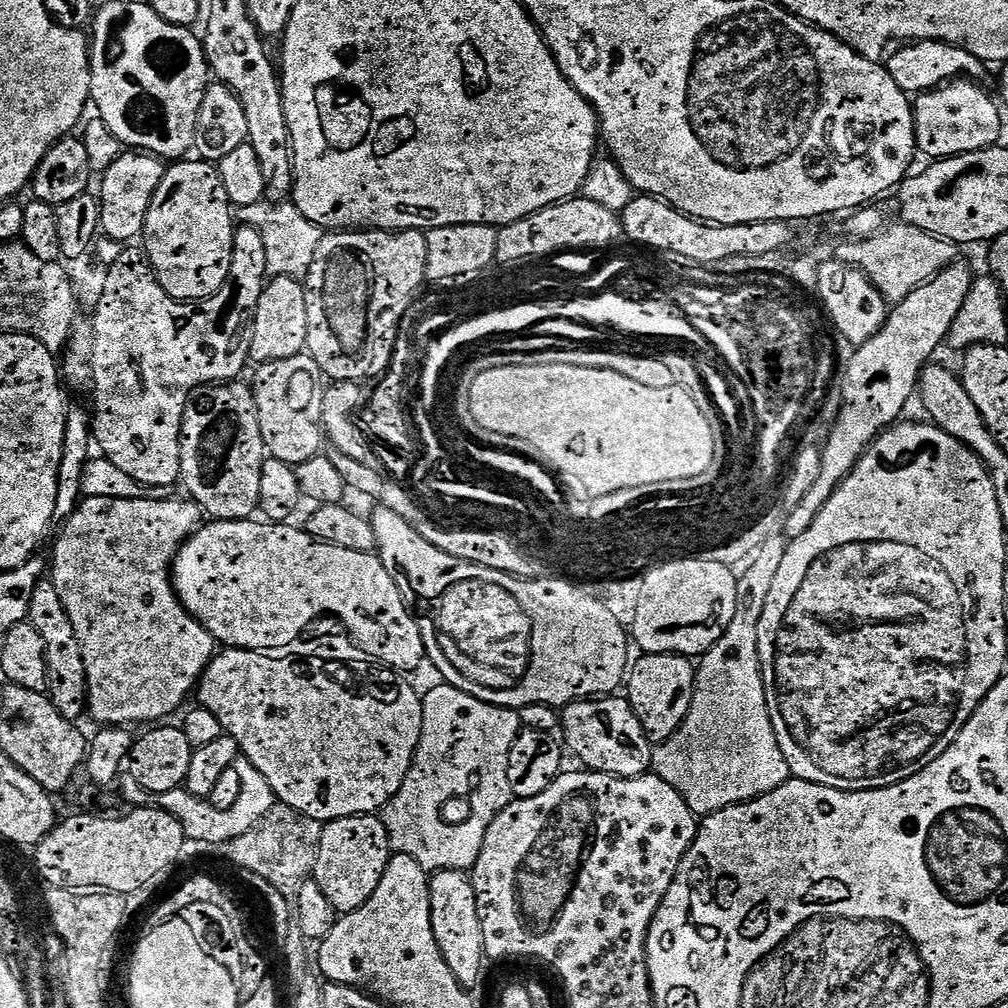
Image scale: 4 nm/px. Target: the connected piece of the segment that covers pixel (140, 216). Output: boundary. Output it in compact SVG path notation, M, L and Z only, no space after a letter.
M124 150L124 153L113 162L108 168L108 174L104 178L104 190L99 193L100 201L100 227L103 235L109 236L112 240L132 240L141 235L144 230L144 223L150 210L150 202L158 190L158 186L164 183L166 171L165 161L159 156L151 155L141 150Z

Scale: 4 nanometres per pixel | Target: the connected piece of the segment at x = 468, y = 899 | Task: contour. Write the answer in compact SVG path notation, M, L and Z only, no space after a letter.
M438 872L431 877L428 885L432 903L432 929L434 938L446 958L446 966L458 978L458 982L467 990L475 993L480 979L484 976L484 939L482 922L478 918L476 891L468 872Z

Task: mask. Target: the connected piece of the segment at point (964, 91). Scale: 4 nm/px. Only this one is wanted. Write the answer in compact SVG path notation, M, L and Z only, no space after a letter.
M952 82L915 97L916 147L923 155L925 152L932 156L928 158L933 161L947 160L949 156L981 152L1001 143L1001 105L980 87L976 82Z

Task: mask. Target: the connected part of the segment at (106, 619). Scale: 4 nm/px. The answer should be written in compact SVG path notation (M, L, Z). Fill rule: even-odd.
M89 496L81 499L80 509L73 514L60 541L56 544L56 557L50 560L50 580L56 585L58 594L62 598L62 606L70 618L80 643L80 650L84 653L84 667L88 674L88 691L90 693L90 716L101 720L104 726L133 726L132 724L148 724L160 722L163 716L168 716L188 695L193 695L199 685L200 678L208 668L213 656L217 655L218 642L204 629L194 617L187 612L184 604L176 597L176 589L172 586L170 569L176 553L180 551L189 536L195 535L206 520L206 513L195 499L175 500L131 500L130 498L94 498Z

